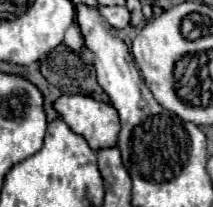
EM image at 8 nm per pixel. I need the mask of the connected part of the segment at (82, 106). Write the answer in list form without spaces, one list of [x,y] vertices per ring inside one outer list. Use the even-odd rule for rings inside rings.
[[[62,95],[54,107],[66,125],[88,141],[92,151],[118,145],[120,121],[110,103],[100,103],[86,95]]]

